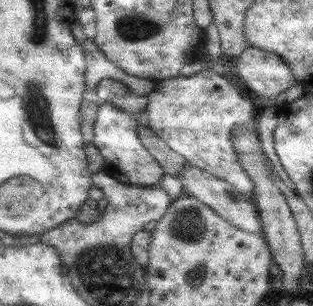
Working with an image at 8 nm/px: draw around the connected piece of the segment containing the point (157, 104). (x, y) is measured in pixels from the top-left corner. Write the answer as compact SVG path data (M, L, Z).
M212 67L191 76L178 74L176 77L155 82L151 94L146 97L149 101L146 113L152 132L188 164L226 180L253 202L254 184L238 161L238 152L232 144L232 134L239 125L255 120L258 108L237 85L230 83L229 79Z

